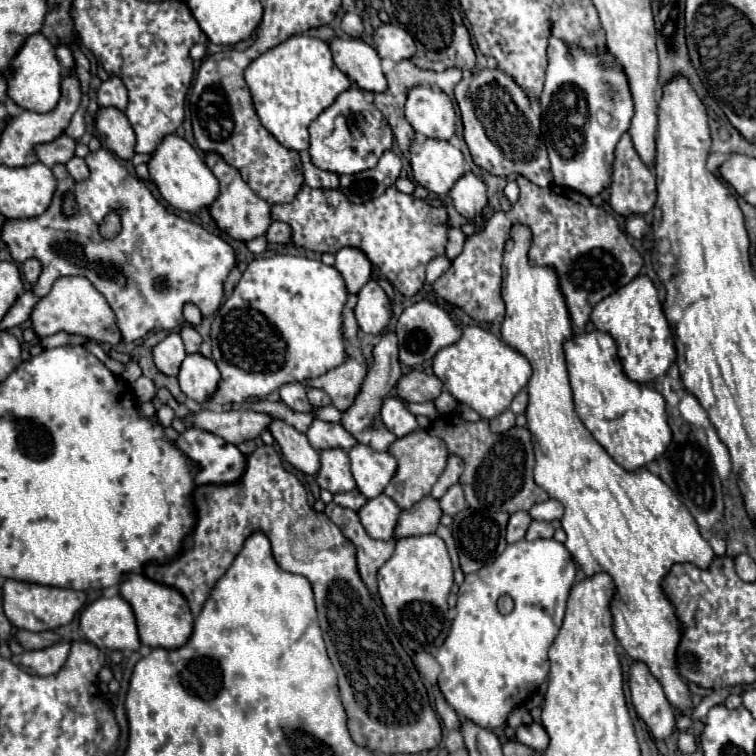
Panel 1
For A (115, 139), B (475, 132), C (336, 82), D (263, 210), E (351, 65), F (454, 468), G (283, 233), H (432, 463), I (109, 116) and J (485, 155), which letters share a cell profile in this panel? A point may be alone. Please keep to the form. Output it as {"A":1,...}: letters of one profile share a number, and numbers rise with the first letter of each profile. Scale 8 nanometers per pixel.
{"A":1,"B":2,"C":3,"D":4,"E":5,"F":6,"G":7,"H":8,"I":1,"J":2}

